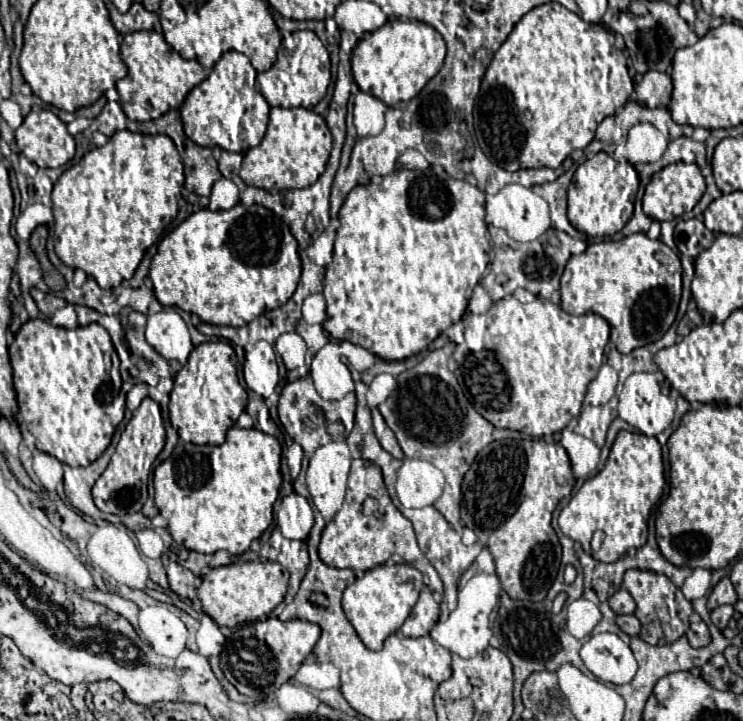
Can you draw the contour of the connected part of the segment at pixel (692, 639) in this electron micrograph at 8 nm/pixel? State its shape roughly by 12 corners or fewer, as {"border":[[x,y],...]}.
{"border":[[705,622],[691,624],[687,640],[691,646],[711,642]]}

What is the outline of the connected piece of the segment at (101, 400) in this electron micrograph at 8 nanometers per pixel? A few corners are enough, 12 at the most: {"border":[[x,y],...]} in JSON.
{"border":[[29,320],[9,346],[19,424],[89,466],[125,414],[99,324]]}

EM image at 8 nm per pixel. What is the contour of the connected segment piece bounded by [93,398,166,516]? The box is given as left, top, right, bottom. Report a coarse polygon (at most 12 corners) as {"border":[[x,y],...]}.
{"border":[[145,398],[93,486],[107,514],[139,512],[166,438]]}

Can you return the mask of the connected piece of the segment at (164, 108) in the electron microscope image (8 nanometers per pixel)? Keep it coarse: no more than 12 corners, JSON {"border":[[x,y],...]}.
{"border":[[157,32],[121,40],[129,120],[179,108],[209,74]]}

